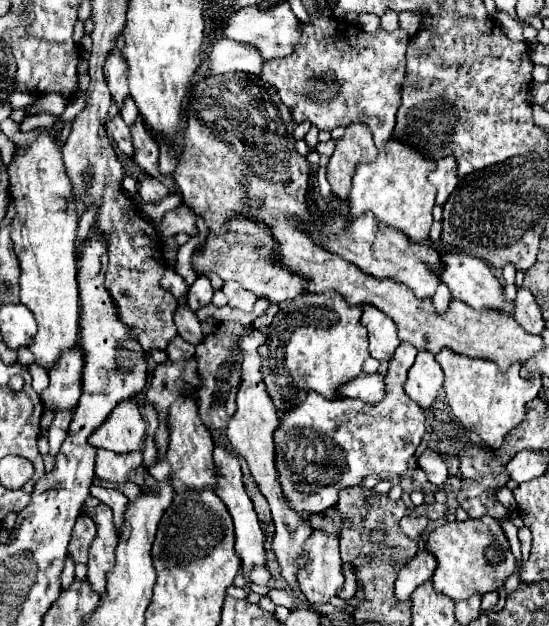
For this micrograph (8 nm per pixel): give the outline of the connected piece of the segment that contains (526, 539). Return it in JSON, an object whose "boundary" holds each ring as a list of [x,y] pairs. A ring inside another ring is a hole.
{"boundary":[[[520,528],[518,538],[520,538],[520,544],[522,544],[522,562],[526,562],[528,554],[530,554],[530,546],[532,546],[532,534],[530,534],[528,528]]]}

